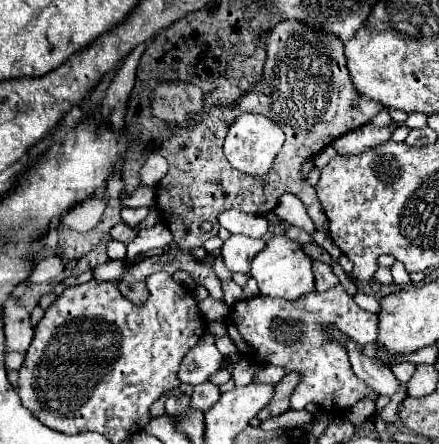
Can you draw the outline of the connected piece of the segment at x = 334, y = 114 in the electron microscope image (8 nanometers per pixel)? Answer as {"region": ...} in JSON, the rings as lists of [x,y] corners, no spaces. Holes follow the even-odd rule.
{"region":[[[282,21],[272,29],[266,45],[268,57],[262,81],[254,85],[246,97],[240,97],[238,107],[210,109],[210,113],[204,113],[192,129],[186,129],[188,113],[192,111],[188,105],[192,105],[192,101],[202,101],[202,91],[196,85],[160,83],[152,93],[152,113],[180,125],[180,131],[160,147],[160,155],[166,157],[170,169],[156,187],[156,209],[160,211],[162,223],[170,229],[180,253],[190,255],[192,249],[202,247],[204,241],[214,237],[218,233],[218,215],[222,211],[238,209],[254,215],[268,215],[284,193],[300,197],[316,229],[328,233],[326,213],[318,201],[316,189],[300,177],[300,165],[318,155],[334,139],[366,125],[384,109],[378,101],[354,93],[354,85],[350,85],[350,75],[346,73],[344,45],[338,37],[326,37],[324,33],[314,33],[314,29],[302,29],[298,21]],[[246,111],[270,117],[286,135],[270,173],[262,177],[230,167],[222,153],[222,143],[228,127],[234,123],[234,113]],[[204,221],[212,223],[210,231],[202,231]]]}

